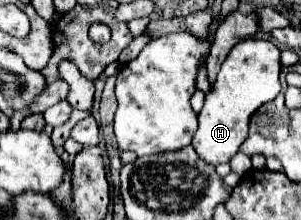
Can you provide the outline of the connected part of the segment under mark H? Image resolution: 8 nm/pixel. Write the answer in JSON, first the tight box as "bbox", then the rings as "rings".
{"bbox":[191,38,281,166],"rings":[[[245,38],[231,48],[211,86],[213,92],[205,94],[205,104],[197,114],[199,128],[193,136],[191,146],[205,162],[217,166],[221,162],[229,162],[239,152],[249,132],[251,114],[265,102],[271,102],[281,90],[279,70],[281,50],[269,40]]]}

